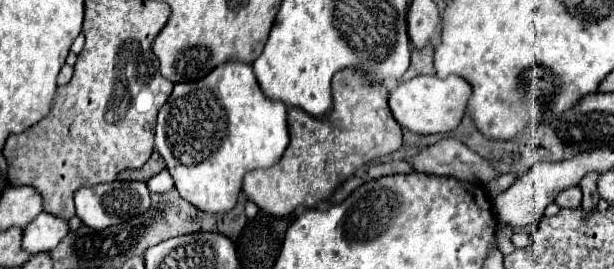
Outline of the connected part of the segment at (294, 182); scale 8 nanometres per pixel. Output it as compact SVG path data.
M339 72L333 80L335 108L327 120L315 120L299 108L289 108L289 134L291 142L283 158L267 168L249 172L243 180L247 200L259 206L269 216L285 218L297 206L317 208L329 200L333 192L355 174L363 164L393 154L401 148L401 126L391 116L387 106L387 90L363 84L359 72Z

